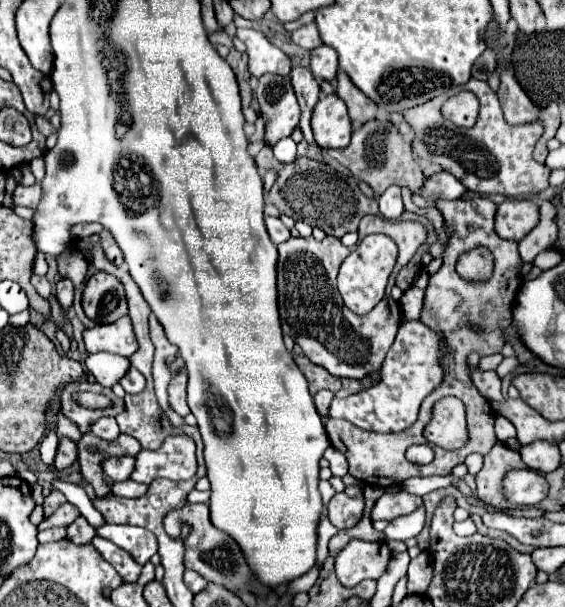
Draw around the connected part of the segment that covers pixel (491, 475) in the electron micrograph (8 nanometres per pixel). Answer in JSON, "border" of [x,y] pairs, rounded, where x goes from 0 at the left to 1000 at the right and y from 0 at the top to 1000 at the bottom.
{"border":[[[894,730],[873,733],[873,740],[858,753],[855,773],[844,779],[844,819],[873,835],[912,835],[901,822],[890,815],[890,789],[908,773],[929,773],[929,763],[922,759],[919,743],[901,743]]]}

